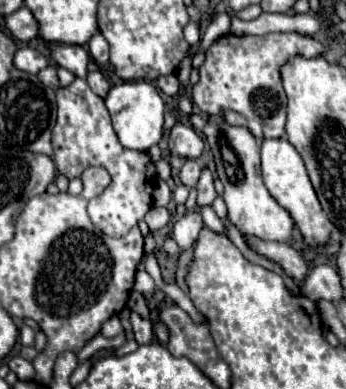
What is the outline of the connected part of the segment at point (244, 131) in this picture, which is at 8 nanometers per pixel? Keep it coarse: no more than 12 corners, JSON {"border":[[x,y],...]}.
{"border":[[190,116],[214,154],[228,220],[292,242],[292,216],[270,196],[260,146],[222,116]]}

